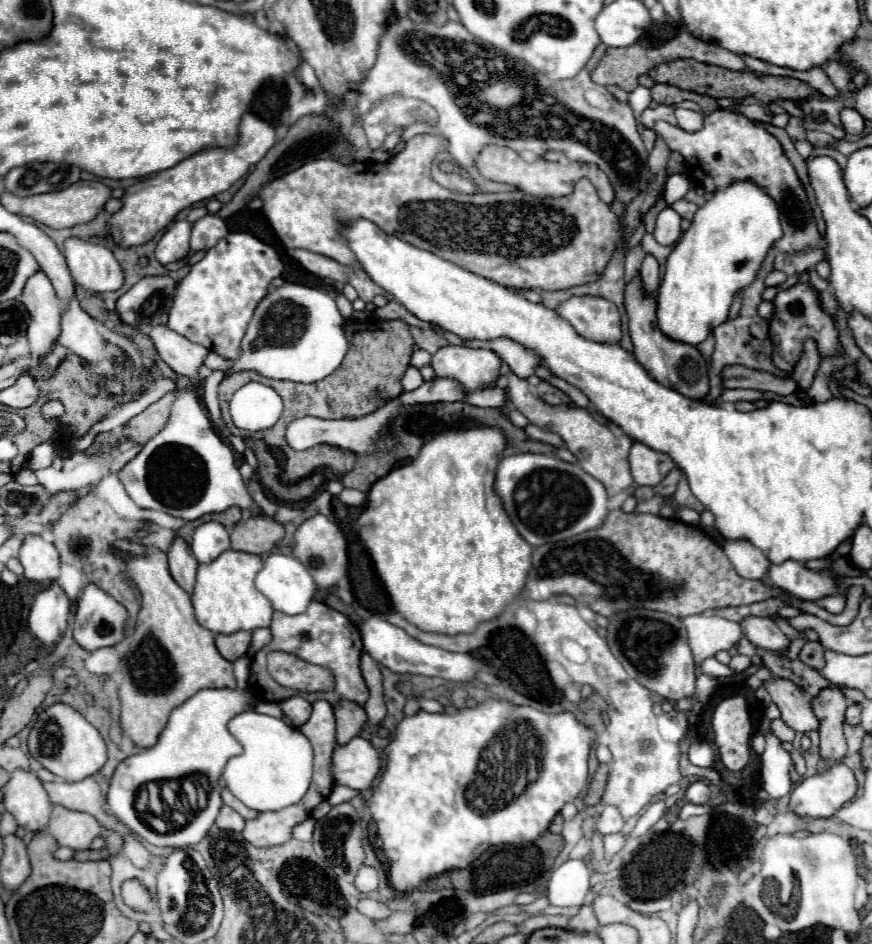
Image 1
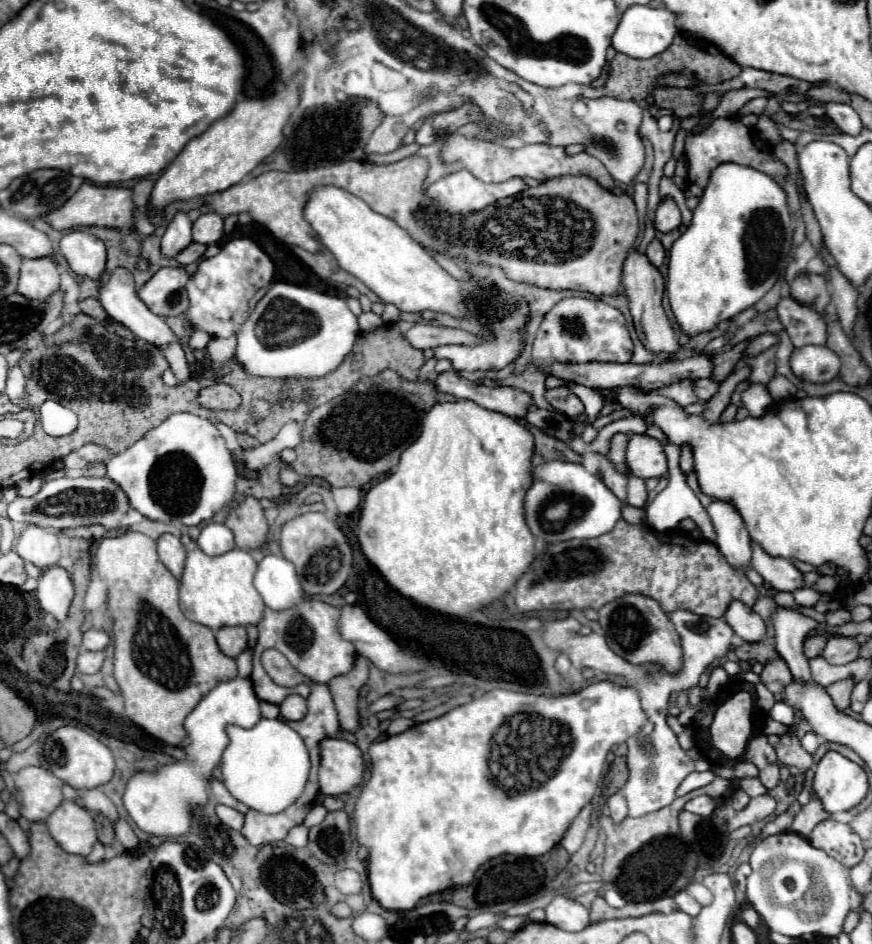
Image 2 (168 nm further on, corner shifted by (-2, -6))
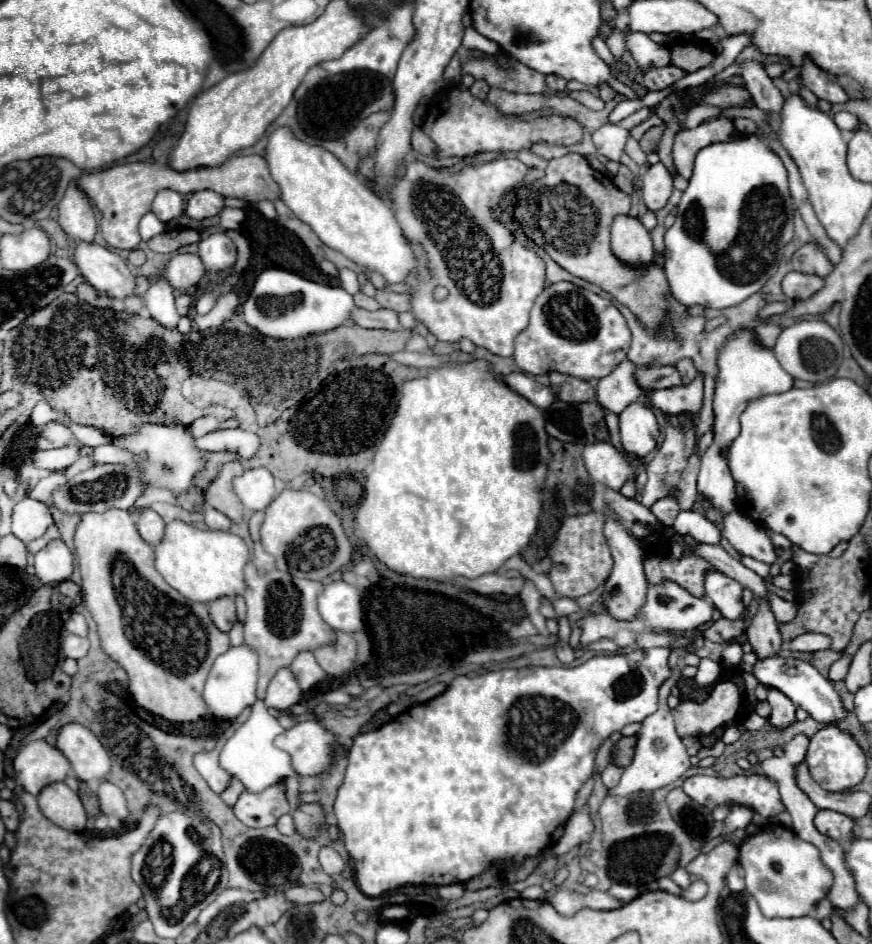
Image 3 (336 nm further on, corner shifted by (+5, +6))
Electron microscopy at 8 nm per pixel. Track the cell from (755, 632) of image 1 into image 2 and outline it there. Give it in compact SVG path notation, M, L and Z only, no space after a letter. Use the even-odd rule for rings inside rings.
M731 601L723 619L731 625L735 635L739 635L747 643L763 641L765 639L765 623L763 619L745 603L741 601Z

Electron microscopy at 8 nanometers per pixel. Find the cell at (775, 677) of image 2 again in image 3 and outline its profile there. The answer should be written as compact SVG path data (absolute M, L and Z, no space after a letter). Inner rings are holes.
M758 601L758 613L756 617L750 621L750 627L746 629L746 637L756 653L758 659L768 659L778 655L780 647L782 647L782 637L780 637L780 629L778 623L774 619L774 615L770 613L770 609Z

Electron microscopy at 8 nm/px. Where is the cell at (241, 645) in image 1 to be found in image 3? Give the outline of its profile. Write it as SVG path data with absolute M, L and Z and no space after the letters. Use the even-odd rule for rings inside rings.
M220 597L212 603L208 603L208 613L210 613L212 623L224 633L228 633L232 629L232 625L238 621L234 599L230 599L230 597Z

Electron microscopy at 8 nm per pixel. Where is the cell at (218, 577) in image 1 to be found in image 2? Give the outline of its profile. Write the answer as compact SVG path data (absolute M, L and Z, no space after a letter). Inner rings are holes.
M191 549L187 551L187 559L185 559L185 567L183 567L183 575L179 579L179 607L185 613L187 619L207 625L211 629L219 629L223 625L257 625L259 619L263 617L263 599L259 595L259 591L253 585L253 577L257 571L257 563L251 557L249 551L245 549L231 549L223 555L217 557L209 557L205 555L201 549Z

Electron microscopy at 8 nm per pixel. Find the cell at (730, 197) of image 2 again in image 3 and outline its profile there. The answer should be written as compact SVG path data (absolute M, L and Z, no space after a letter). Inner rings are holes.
M750 135L732 143L714 143L698 151L690 185L684 191L674 225L666 231L664 273L672 297L686 305L702 305L712 309L734 307L758 293L764 283L776 273L784 257L784 247L794 235L792 225L792 197L788 191L786 167L780 157L770 151L766 141Z

